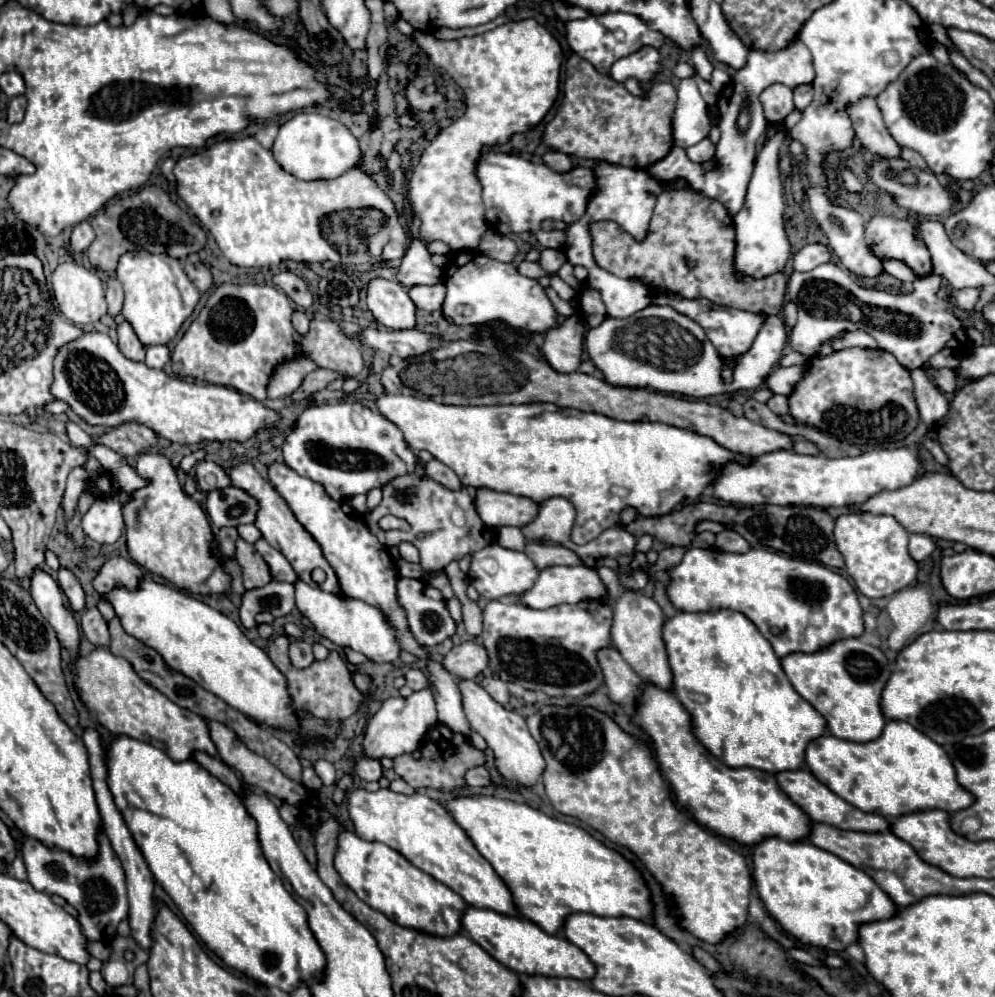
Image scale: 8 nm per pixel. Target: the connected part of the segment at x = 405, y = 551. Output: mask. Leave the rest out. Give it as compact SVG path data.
M401 542L397 548L399 548L399 554L401 554L403 560L407 560L407 562L419 562L419 552L417 552L417 548L413 544Z

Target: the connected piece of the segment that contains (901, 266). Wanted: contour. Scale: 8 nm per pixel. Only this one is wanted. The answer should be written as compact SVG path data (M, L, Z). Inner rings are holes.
M885 260L885 272L903 282L913 282L917 278L917 274L905 262L899 262L899 260Z

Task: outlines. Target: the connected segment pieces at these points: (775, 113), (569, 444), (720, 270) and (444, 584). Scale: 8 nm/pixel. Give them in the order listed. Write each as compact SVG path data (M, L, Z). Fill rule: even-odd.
M773 84L761 94L761 102L765 108L765 118L771 124L781 124L789 112L795 110L793 92L783 84Z
M381 394L375 398L377 410L389 420L393 422L405 436L407 446L413 452L419 450L427 450L431 452L439 462L443 462L445 466L449 466L461 480L463 486L471 486L471 488L489 488L495 492L509 492L509 494L517 494L517 496L527 496L535 502L543 502L547 498L553 496L563 496L567 498L573 506L575 506L575 524L573 524L573 532L571 532L571 540L575 544L587 544L589 540L597 538L603 530L617 526L619 524L619 512L625 506L633 506L639 510L641 516L663 516L669 514L679 502L683 502L685 498L697 498L711 482L713 482L713 466L715 464L725 464L733 458L737 460L745 460L745 456L741 454L733 454L725 448L721 448L717 442L709 440L707 436L697 436L695 432L677 428L677 426L669 426L669 424L661 424L661 422L617 422L613 418L607 418L603 414L593 414L593 412L581 412L581 410L573 410L573 408L559 408L555 404L521 404L521 406L447 406L447 404L439 404L431 398L415 398L415 396L405 396L405 394Z
M681 188L669 189L659 195L649 234L643 242L631 242L629 246L621 240L615 242L617 238L611 240L611 234L615 232L613 222L593 222L589 224L589 230L593 236L593 258L603 270L619 278L637 278L659 292L675 292L683 298L707 298L713 304L757 314L779 314L783 308L787 286L787 278L783 272L777 272L763 280L735 278L733 218L727 214L721 202L709 200L701 192ZM617 246L625 246L625 250L619 250Z
M443 570L431 576L431 586L433 586L433 588L437 588L437 590L443 594L443 598L445 598L445 600L453 598L453 590L451 590L449 580L447 580L447 576L445 576L445 572L443 572Z

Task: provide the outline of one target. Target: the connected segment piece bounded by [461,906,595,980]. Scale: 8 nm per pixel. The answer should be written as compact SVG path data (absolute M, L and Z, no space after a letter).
M467 906L461 918L461 932L467 934L475 944L485 948L497 962L507 966L517 974L543 974L543 976L563 976L589 980L595 974L595 966L587 954L561 936L543 932L537 924L509 914L499 914L487 908Z

